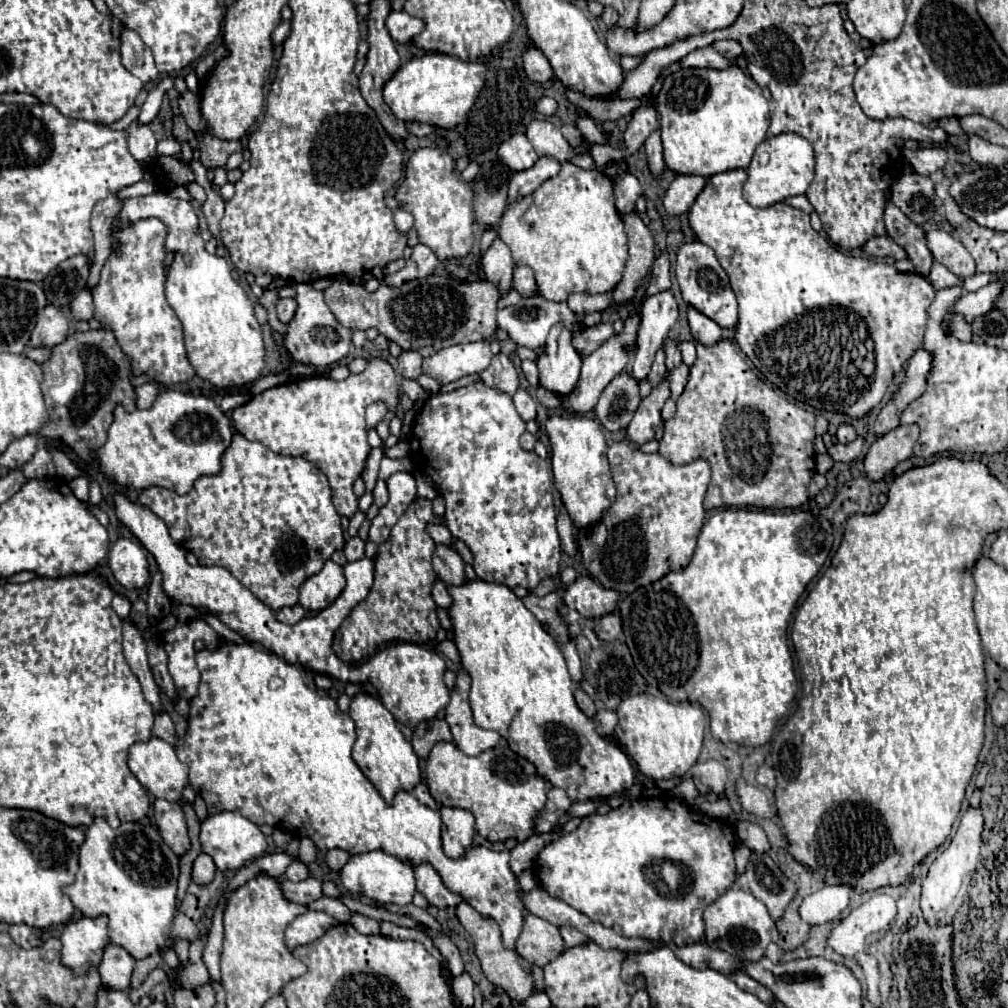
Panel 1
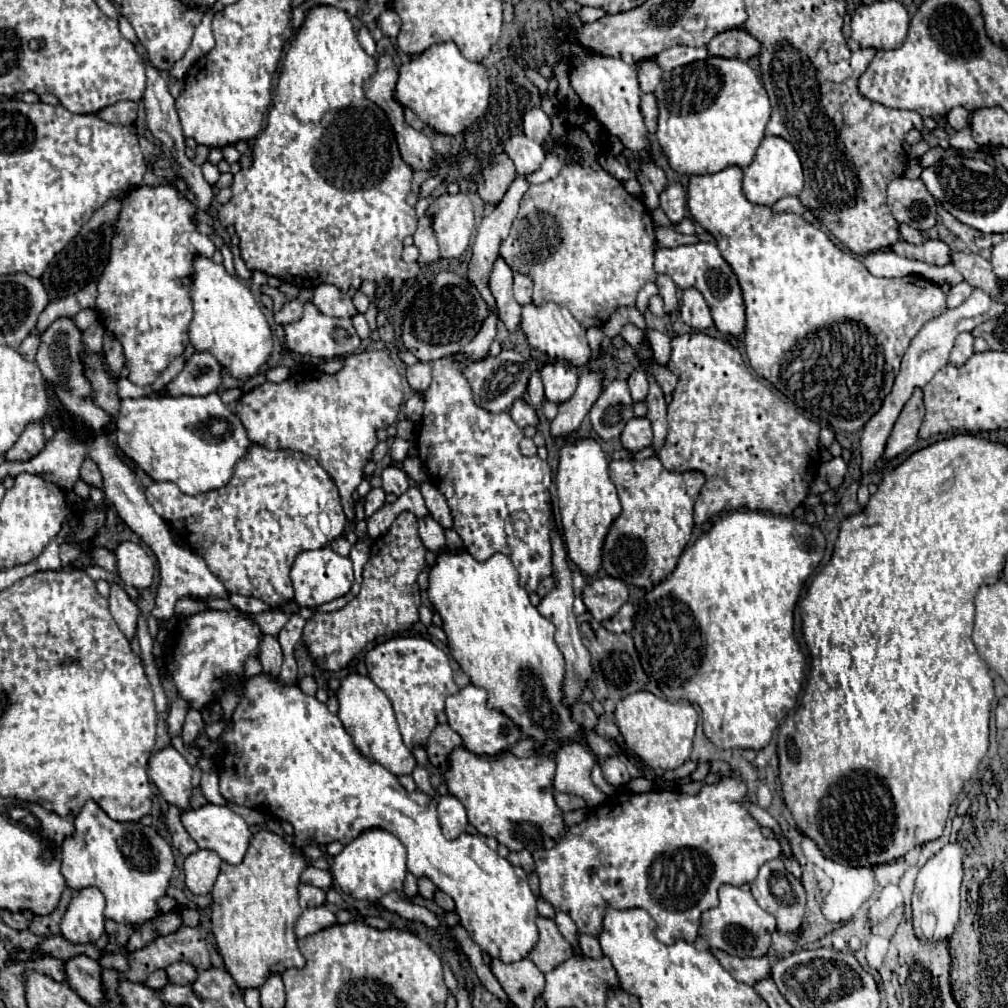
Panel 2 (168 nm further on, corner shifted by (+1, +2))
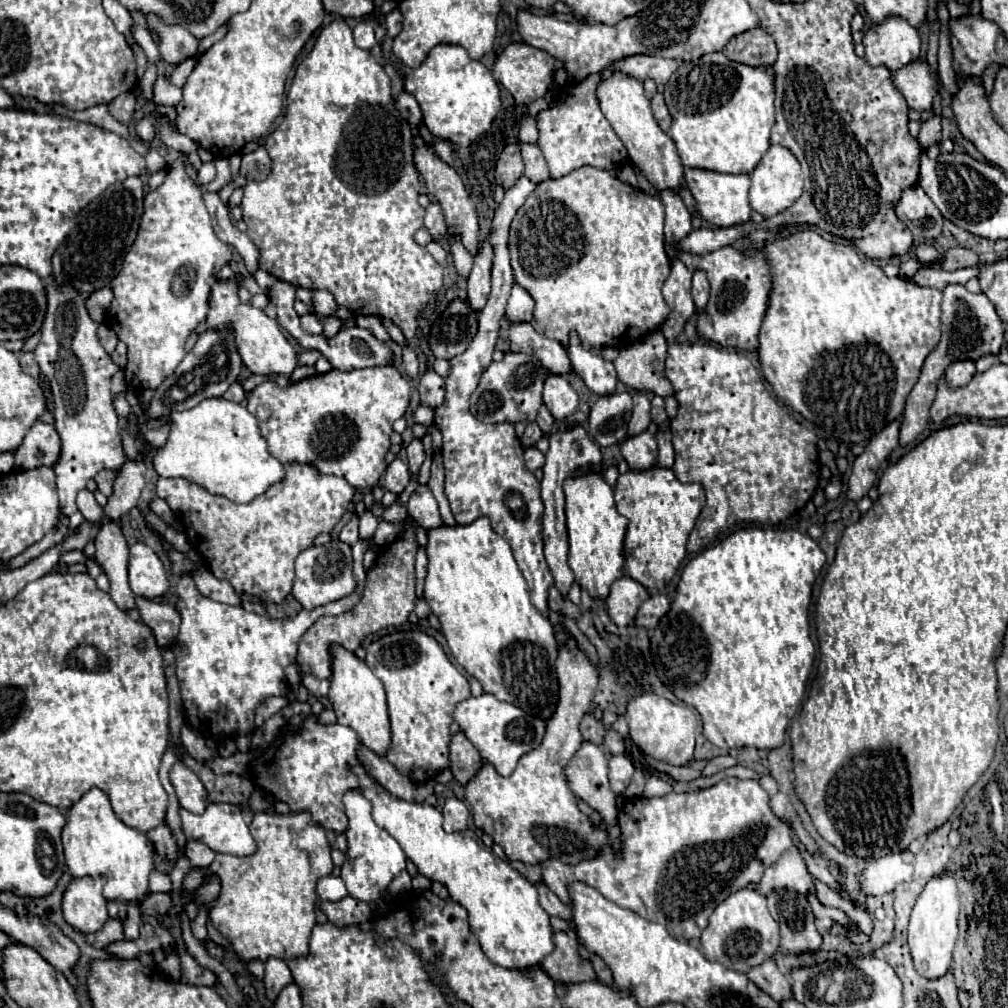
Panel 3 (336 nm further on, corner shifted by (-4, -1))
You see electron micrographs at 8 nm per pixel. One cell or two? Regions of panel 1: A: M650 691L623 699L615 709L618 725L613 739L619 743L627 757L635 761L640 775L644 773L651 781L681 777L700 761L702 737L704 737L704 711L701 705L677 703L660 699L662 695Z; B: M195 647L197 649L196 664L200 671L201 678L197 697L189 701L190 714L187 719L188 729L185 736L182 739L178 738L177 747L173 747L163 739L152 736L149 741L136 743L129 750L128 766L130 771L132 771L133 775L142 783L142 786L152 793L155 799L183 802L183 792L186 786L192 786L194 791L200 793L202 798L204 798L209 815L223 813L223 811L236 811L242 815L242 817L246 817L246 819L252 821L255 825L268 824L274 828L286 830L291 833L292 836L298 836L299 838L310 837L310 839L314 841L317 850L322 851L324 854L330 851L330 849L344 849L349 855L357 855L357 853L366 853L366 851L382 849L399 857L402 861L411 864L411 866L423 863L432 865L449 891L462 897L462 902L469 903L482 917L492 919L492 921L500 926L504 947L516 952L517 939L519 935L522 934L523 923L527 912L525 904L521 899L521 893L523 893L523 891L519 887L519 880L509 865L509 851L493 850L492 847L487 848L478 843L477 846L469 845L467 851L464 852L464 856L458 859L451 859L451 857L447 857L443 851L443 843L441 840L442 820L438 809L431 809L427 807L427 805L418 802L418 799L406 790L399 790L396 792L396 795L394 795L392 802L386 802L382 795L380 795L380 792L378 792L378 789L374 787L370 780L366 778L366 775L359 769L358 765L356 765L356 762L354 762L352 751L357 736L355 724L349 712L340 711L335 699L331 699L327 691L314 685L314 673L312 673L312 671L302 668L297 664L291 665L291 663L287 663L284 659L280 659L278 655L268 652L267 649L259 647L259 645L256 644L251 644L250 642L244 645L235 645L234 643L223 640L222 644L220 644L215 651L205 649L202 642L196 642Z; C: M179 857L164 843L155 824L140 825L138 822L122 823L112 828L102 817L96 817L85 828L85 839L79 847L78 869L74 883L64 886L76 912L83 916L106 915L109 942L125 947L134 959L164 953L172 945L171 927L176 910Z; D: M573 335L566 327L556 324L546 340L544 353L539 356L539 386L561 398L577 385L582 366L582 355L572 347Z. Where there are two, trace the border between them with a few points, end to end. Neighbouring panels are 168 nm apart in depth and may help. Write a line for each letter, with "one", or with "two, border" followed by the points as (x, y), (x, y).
A: one
B: two, border (176, 747), (174, 749), (175, 754), (188, 771), (189, 785)
C: one
D: one

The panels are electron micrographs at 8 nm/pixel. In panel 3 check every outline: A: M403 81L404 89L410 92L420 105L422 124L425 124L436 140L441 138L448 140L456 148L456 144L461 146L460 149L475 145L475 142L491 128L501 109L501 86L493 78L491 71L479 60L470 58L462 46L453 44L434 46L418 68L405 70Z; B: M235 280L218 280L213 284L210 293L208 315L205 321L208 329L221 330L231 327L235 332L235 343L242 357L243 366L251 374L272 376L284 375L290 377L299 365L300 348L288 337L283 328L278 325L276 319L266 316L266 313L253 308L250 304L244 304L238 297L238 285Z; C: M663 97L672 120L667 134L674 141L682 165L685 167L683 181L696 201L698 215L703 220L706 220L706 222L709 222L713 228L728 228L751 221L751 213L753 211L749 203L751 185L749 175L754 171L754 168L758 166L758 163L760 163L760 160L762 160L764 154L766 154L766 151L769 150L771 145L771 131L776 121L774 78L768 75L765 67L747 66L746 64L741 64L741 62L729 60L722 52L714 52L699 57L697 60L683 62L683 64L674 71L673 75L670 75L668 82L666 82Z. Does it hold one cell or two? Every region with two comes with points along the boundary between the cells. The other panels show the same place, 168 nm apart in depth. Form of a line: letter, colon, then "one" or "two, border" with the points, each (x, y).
A: one
B: one
C: two, border (685, 167), (702, 167), (715, 171), (745, 173), (748, 175)

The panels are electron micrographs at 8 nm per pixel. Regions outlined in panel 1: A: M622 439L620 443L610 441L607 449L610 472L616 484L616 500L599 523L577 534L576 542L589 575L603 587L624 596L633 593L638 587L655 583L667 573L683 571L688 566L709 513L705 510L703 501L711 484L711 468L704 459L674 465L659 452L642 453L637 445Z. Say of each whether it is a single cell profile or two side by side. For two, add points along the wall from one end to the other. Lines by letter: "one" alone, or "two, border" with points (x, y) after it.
A: one

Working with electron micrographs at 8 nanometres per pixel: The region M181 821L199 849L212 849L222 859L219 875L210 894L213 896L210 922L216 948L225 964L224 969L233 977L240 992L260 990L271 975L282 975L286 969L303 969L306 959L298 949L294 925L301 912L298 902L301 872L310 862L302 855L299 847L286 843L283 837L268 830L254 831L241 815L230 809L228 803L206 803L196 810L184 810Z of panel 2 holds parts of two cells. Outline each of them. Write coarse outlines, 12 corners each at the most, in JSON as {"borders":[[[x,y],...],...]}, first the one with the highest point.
{"borders":[[[226,805],[184,810],[199,849],[239,865],[254,829]],[[255,830],[221,862],[216,948],[240,992],[303,969],[299,847]]]}

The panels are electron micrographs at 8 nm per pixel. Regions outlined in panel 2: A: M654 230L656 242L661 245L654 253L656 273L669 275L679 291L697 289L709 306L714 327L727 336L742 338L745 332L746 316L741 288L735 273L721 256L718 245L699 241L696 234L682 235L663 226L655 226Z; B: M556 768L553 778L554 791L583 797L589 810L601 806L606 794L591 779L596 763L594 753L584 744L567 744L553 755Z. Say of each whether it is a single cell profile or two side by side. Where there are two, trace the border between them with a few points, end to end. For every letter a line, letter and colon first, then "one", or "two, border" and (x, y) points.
A: two, border (699, 241), (672, 248), (661, 247)
B: one

